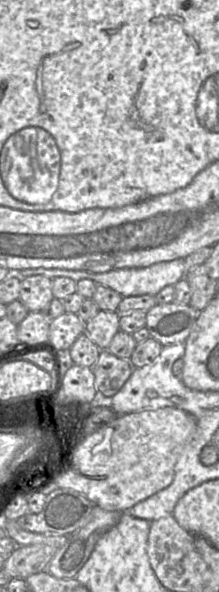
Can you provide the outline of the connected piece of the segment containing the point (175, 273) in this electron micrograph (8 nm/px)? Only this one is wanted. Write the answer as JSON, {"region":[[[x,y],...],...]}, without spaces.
{"region":[[[175,259],[167,262],[159,262],[146,268],[125,268],[112,270],[105,273],[91,273],[80,270],[46,269],[37,268],[37,275],[43,275],[50,279],[66,277],[75,282],[82,279],[89,279],[97,285],[108,287],[118,292],[122,297],[153,295],[158,294],[164,287],[175,285],[185,276],[184,259]]]}

